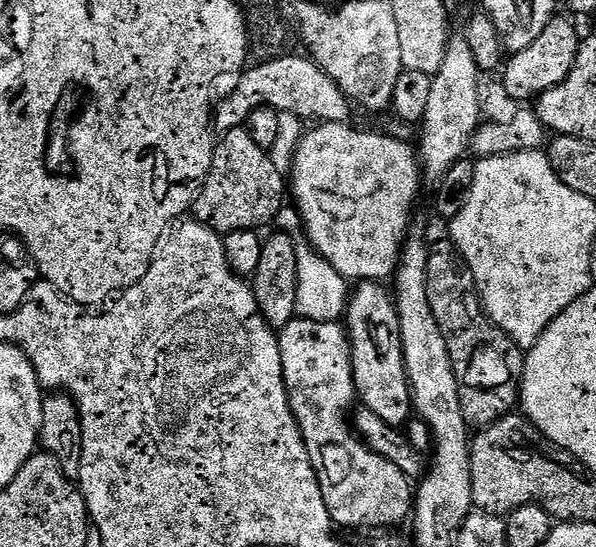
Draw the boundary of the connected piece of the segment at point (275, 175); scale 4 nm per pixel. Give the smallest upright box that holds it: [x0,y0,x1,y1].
[191,126,287,236]

